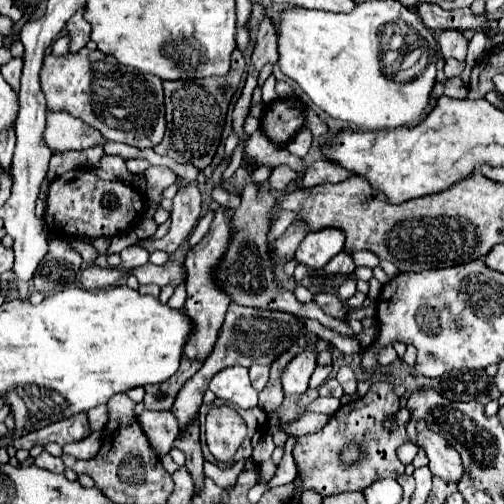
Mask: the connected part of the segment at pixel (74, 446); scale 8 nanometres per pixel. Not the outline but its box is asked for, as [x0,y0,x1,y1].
[63,431,103,460]

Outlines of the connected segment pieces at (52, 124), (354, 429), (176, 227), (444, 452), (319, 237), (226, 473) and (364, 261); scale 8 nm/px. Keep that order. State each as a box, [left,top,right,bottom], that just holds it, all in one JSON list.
[[43,110,105,152],[293,382,409,496],[137,184,201,254],[417,420,463,482],[295,230,345,270],[203,460,247,488],[353,250,379,268]]

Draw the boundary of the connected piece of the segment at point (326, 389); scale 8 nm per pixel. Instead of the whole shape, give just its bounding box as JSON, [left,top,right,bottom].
[318,379,344,399]

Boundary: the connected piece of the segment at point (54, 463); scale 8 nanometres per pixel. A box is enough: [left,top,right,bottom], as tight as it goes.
[35,452,65,474]

